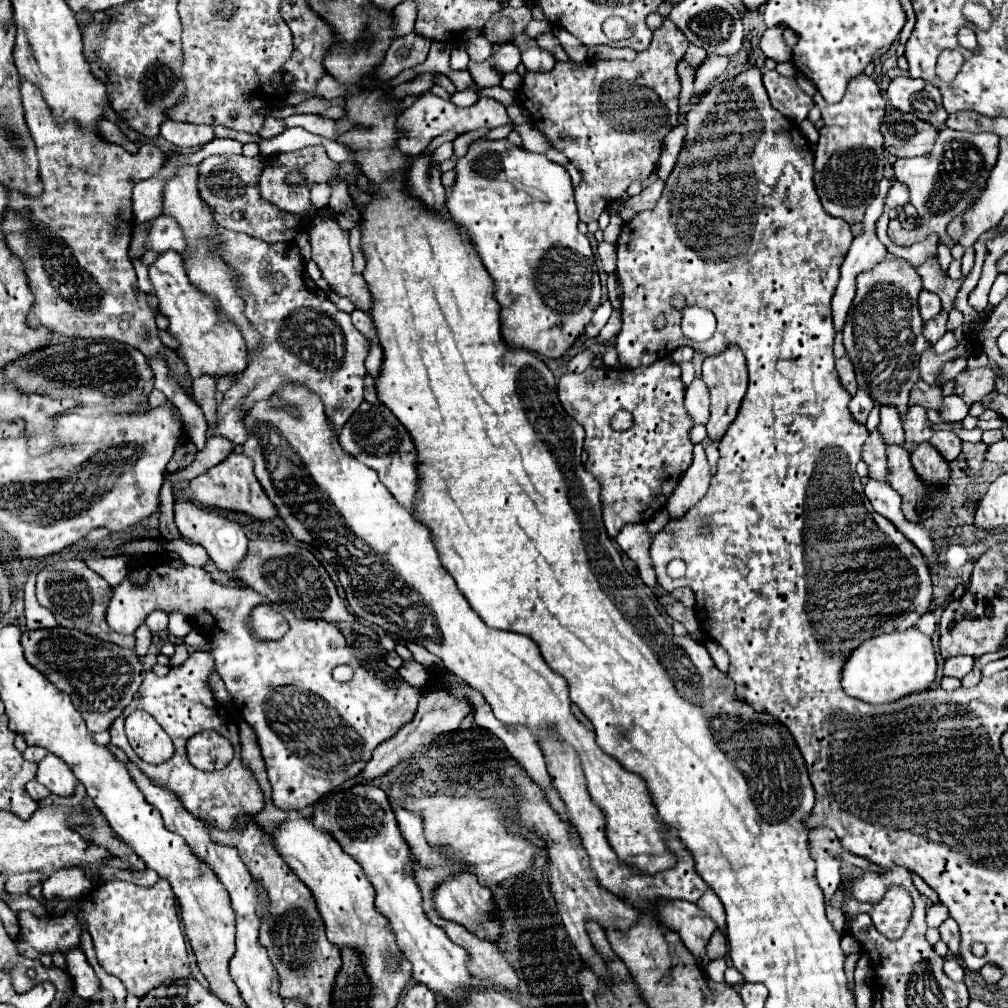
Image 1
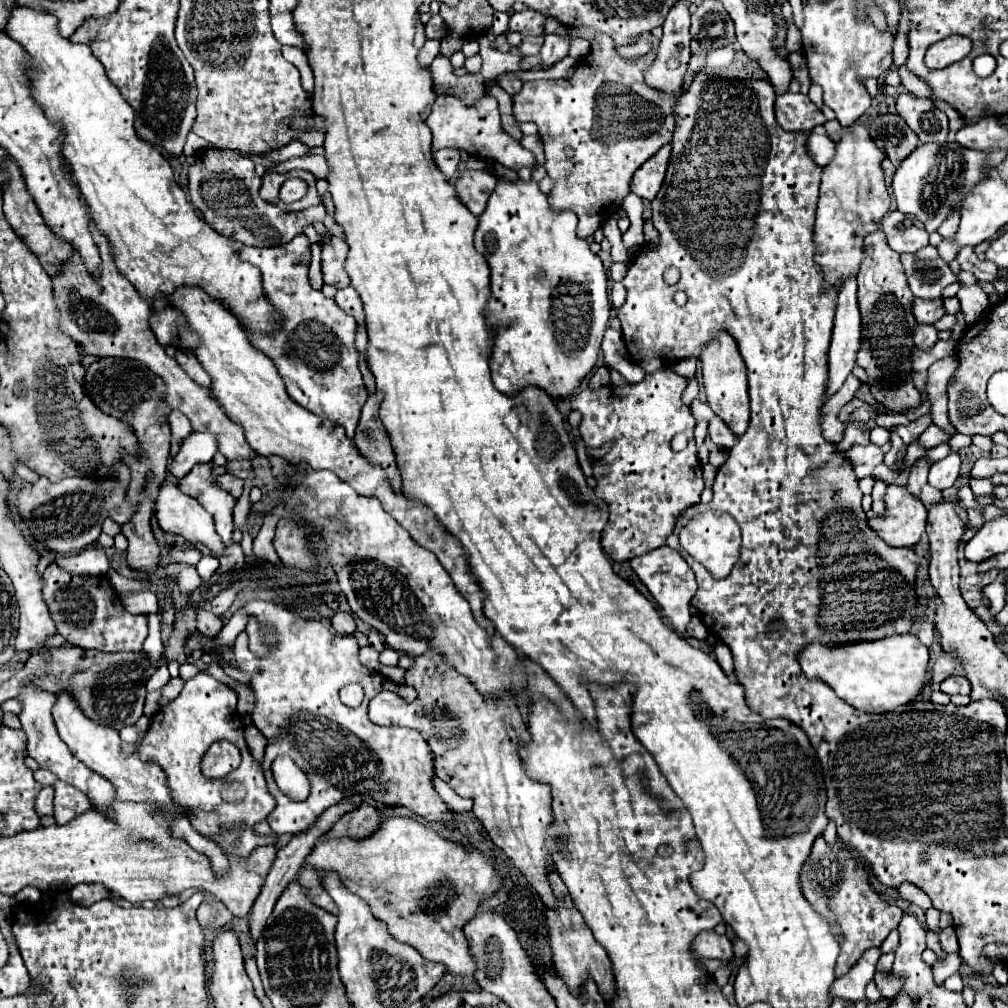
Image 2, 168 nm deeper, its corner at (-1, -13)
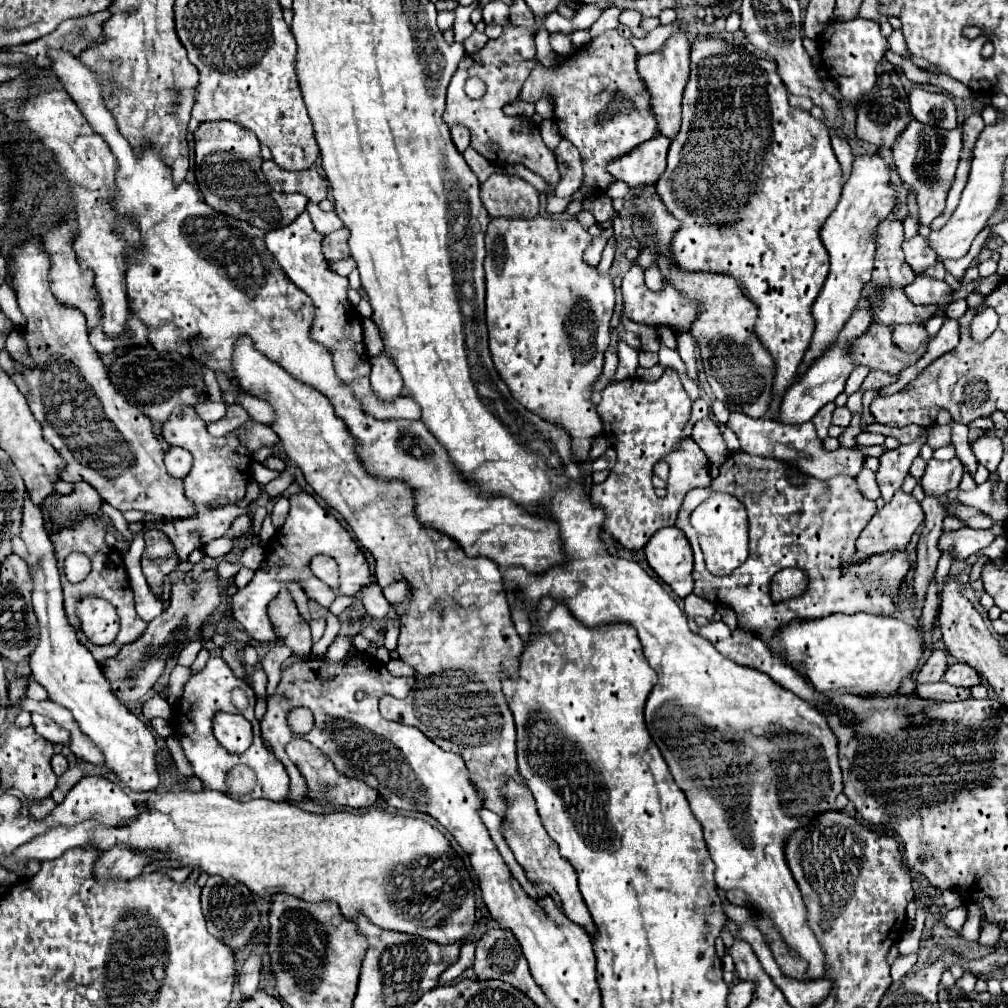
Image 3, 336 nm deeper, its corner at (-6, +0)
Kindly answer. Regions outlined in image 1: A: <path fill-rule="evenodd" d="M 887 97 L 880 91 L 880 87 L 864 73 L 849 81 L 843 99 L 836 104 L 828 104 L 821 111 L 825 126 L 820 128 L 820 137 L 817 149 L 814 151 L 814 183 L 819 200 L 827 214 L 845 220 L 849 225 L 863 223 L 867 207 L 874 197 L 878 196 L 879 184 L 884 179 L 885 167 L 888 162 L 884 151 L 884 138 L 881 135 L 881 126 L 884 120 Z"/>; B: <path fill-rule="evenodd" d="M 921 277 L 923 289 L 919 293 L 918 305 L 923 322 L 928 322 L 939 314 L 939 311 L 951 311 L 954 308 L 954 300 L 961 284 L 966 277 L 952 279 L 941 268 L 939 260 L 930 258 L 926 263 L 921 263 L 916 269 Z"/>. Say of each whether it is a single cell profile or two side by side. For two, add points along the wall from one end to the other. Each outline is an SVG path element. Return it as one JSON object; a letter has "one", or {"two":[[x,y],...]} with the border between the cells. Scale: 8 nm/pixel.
{"A":"one","B":{"two":[[923,289],[932,291],[940,300],[942,308]]}}

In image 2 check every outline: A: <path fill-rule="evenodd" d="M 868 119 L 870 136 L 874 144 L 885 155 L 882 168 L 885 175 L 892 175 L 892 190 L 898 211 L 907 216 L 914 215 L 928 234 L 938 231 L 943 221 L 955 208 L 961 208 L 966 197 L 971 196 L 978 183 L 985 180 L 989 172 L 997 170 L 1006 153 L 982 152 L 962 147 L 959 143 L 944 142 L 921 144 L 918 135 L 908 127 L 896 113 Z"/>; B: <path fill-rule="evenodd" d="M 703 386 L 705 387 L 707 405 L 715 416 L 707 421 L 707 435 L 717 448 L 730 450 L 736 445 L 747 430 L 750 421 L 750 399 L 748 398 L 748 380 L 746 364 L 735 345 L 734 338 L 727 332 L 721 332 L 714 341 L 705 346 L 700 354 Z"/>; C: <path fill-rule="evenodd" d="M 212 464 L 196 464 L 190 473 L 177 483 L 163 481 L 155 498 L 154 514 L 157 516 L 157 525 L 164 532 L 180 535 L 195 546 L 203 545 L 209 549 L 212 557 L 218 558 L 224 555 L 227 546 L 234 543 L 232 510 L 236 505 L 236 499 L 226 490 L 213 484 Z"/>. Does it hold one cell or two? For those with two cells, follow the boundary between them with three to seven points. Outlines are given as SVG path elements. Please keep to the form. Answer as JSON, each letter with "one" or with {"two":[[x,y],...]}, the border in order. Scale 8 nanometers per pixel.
{"A":{"two":[[921,144],[895,169],[892,175]]},"B":{"two":[[715,416],[733,432],[736,438]]},"C":{"two":[[177,482],[178,487],[184,493],[196,499],[213,518],[218,536],[227,545]]}}

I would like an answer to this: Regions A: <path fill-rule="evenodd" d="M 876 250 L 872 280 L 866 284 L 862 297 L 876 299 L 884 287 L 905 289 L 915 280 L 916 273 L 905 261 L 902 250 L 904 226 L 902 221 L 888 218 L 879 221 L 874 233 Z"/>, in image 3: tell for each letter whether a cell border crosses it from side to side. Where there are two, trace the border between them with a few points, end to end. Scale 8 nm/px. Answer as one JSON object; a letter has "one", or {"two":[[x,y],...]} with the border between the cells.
{"A":"one"}

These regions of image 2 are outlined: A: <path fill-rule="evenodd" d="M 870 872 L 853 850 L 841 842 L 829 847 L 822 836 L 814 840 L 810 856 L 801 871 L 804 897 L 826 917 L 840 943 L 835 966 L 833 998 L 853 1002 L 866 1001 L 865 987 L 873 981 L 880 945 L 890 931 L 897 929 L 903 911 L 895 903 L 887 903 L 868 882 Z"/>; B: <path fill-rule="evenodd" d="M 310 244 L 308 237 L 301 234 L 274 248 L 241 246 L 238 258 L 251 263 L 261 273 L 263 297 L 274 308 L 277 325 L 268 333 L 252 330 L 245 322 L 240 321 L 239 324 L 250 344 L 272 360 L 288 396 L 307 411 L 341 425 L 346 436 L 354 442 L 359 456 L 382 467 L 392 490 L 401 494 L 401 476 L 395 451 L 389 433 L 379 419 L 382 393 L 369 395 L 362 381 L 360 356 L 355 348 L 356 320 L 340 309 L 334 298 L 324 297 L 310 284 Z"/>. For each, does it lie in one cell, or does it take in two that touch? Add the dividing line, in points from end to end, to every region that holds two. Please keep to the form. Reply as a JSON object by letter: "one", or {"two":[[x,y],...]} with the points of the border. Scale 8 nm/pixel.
{"A":{"two":[[878,948],[875,946],[867,948],[844,973],[836,978]]},"B":{"two":[[369,395],[360,409],[360,416],[352,439]]}}

